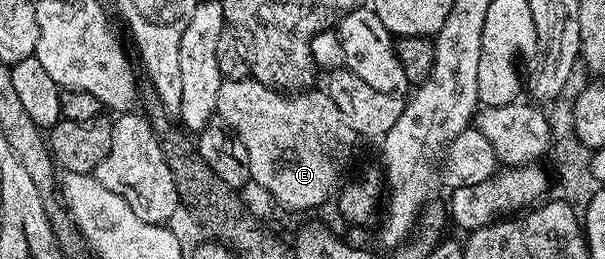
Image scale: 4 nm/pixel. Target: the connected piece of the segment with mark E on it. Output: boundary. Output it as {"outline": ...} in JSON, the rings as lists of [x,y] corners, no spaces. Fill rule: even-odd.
{"outline":[[[223,80],[220,94],[216,94],[217,115],[234,131],[241,151],[248,158],[251,181],[259,184],[272,199],[294,212],[306,212],[318,208],[339,187],[338,179],[354,156],[354,143],[360,140],[357,132],[348,126],[348,118],[340,114],[336,102],[325,90],[303,90],[287,94],[260,82],[244,80]]]}

